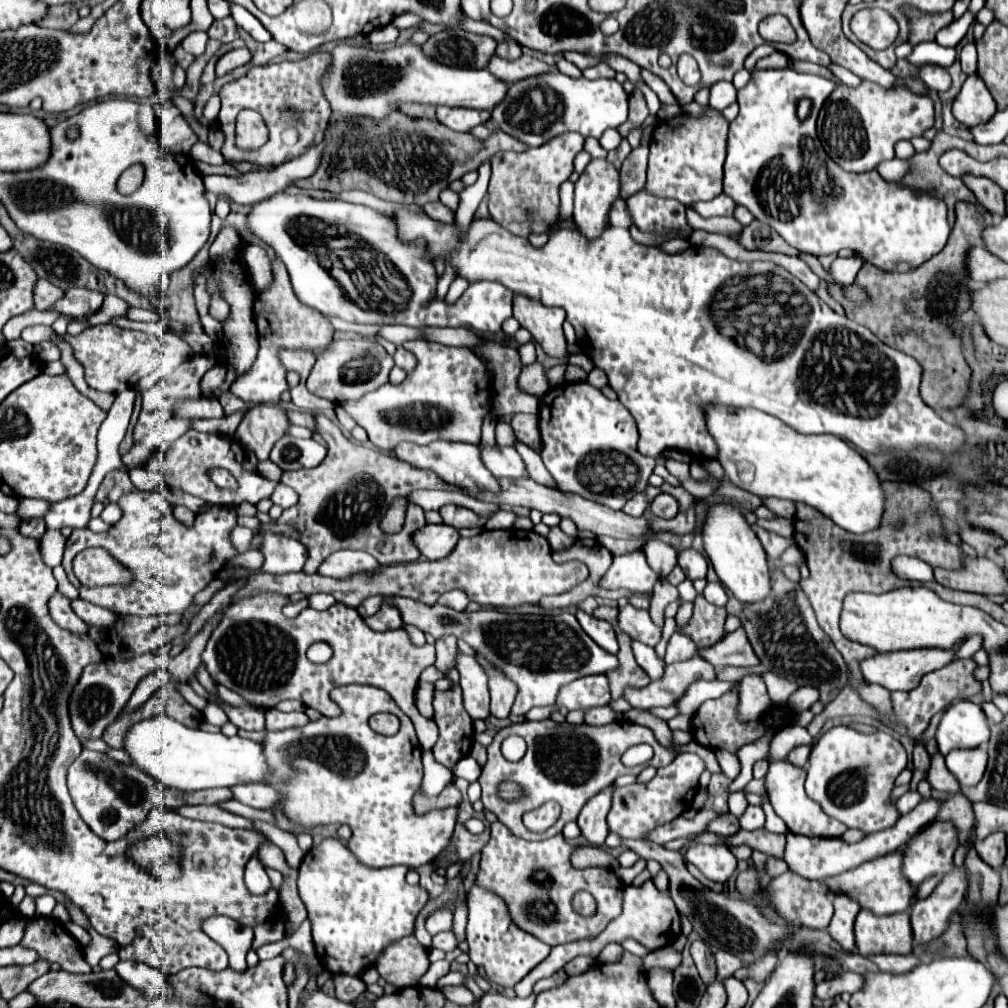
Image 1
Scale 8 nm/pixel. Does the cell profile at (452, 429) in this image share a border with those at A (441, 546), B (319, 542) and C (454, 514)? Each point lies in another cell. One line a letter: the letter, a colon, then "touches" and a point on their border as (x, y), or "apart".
A: apart
B: touches (381, 450)
C: apart

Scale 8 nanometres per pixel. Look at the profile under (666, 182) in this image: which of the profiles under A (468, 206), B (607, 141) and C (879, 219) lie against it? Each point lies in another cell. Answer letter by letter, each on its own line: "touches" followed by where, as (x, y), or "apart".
A: apart
B: apart
C: touches (725, 157)

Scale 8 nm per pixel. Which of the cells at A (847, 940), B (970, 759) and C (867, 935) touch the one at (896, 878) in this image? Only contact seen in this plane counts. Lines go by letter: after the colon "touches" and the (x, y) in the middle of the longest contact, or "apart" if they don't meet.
A: touches (850, 899)
B: apart
C: touches (883, 915)

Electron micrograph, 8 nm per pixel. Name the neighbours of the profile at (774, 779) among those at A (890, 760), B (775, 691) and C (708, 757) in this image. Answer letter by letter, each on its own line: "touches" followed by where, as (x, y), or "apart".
A: touches (818, 803)
B: apart
C: apart

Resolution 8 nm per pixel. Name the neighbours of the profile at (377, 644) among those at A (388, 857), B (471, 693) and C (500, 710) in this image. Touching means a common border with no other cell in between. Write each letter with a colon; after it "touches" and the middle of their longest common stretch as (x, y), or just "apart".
A: touches (404, 713)
B: apart
C: apart

